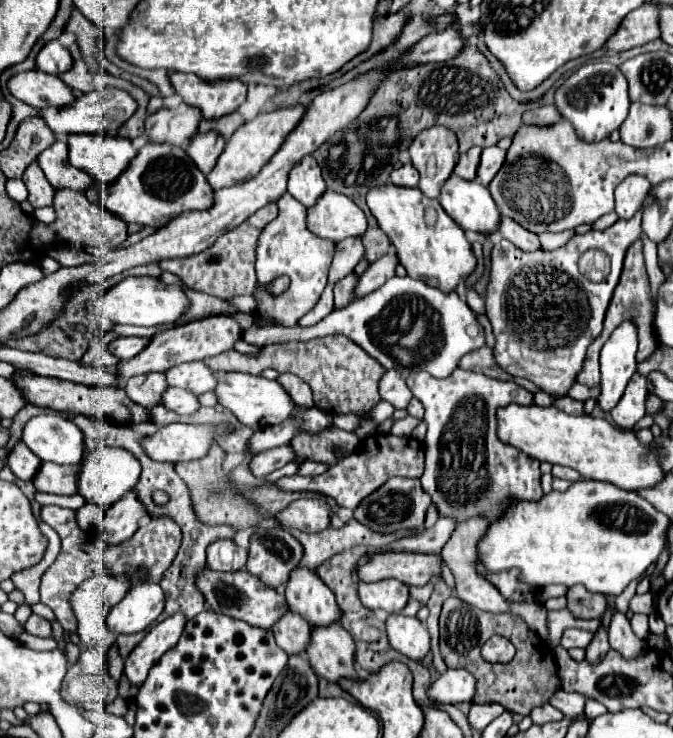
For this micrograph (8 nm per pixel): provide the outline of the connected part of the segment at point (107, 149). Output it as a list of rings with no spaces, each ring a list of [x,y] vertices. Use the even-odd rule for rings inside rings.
[[[70,134],[68,136],[68,160],[72,166],[90,174],[96,182],[108,186],[128,168],[130,160],[138,154],[128,138],[108,136],[108,134]]]

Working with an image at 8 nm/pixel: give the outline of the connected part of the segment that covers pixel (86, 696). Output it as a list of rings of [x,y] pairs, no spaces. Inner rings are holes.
[[[122,572],[116,576],[94,576],[78,586],[72,594],[72,610],[78,620],[78,636],[80,636],[80,658],[68,668],[68,674],[62,682],[62,698],[74,706],[86,710],[104,710],[118,696],[118,682],[108,674],[106,658],[108,648],[116,640],[116,636],[108,630],[106,618],[114,604],[118,604],[130,592],[130,576],[146,576],[146,572]]]

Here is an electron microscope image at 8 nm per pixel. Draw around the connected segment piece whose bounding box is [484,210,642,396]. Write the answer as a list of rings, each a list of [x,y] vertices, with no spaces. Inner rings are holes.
[[[642,210],[634,218],[618,220],[606,230],[576,234],[556,250],[524,252],[508,240],[494,244],[484,304],[496,338],[494,360],[502,370],[532,380],[550,396],[568,396],[568,390],[576,384],[578,370],[582,370],[588,346],[602,332],[604,314],[618,284],[624,254],[642,236],[640,220]],[[588,248],[598,248],[612,260],[612,272],[602,282],[590,282],[578,272],[578,256]],[[512,342],[518,346],[518,354],[510,354]]]

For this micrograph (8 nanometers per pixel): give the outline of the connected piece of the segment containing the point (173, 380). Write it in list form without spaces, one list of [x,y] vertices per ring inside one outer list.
[[[186,362],[166,370],[166,382],[168,386],[176,386],[176,388],[190,388],[190,392],[194,394],[210,392],[216,386],[216,378],[212,376],[212,370],[202,362]]]

